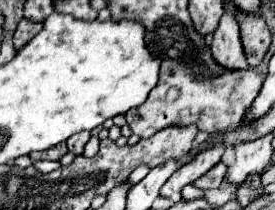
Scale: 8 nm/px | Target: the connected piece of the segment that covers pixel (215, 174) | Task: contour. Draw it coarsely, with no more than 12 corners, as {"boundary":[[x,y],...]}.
{"boundary":[[219,162],[197,178],[197,188],[219,188],[227,164]]}

